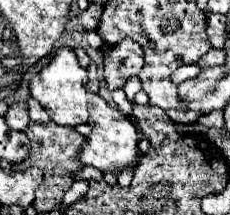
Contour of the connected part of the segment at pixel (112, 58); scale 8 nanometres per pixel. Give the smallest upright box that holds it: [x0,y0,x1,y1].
[102,38,144,92]

